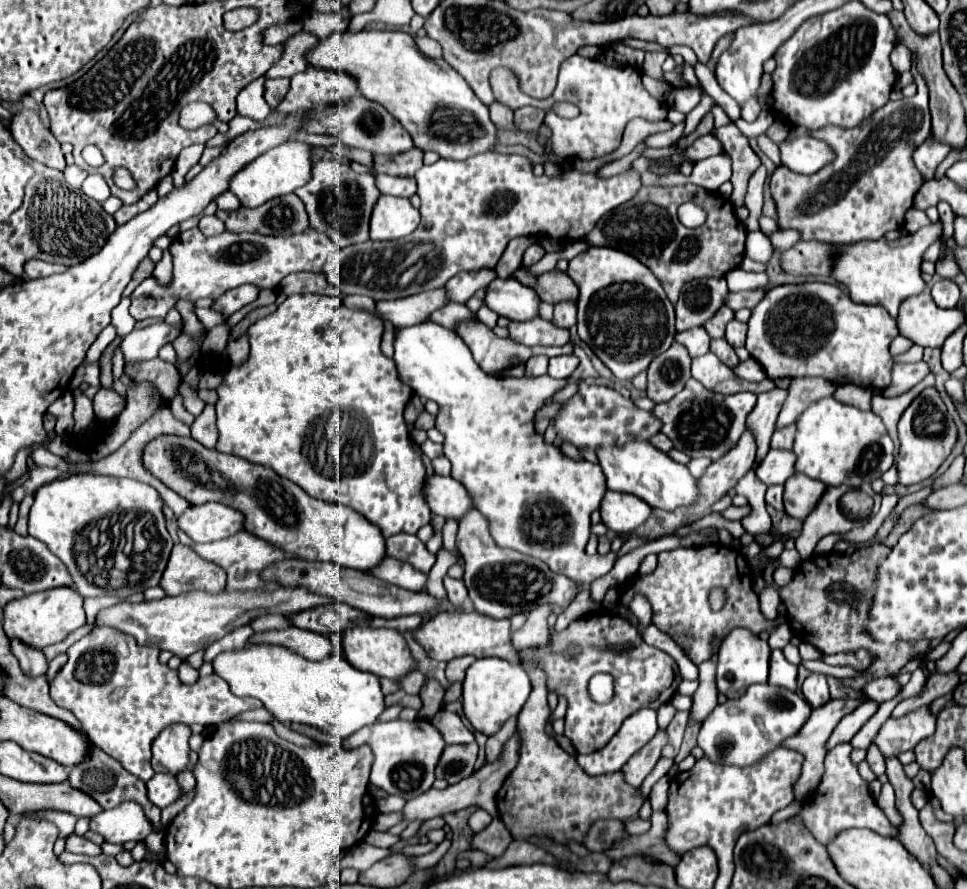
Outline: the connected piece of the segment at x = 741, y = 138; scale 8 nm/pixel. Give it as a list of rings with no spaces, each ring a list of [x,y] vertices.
[[[730,122],[722,128],[714,128],[712,134],[722,142],[726,154],[732,158],[732,178],[730,178],[730,182],[734,186],[734,192],[730,196],[730,202],[734,206],[744,206],[748,180],[756,172],[756,168],[760,166],[760,158],[750,148],[748,138],[736,128],[734,122]]]

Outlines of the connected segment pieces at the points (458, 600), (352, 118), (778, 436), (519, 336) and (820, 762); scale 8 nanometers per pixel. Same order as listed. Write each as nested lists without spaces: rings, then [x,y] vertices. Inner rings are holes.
[[[444,578],[444,586],[448,592],[448,600],[454,608],[462,608],[462,604],[468,600],[468,592],[462,580],[452,580],[452,578]]]
[[[354,98],[346,106],[330,106],[312,116],[312,120],[304,126],[310,134],[330,134],[342,140],[346,146],[368,150],[372,154],[402,154],[414,148],[412,136],[404,130],[404,126],[378,102],[366,98]]]
[[[794,424],[776,430],[772,436],[772,448],[782,448],[782,450],[792,450],[792,442],[794,442]]]
[[[540,316],[528,322],[510,322],[510,338],[524,346],[564,346],[570,340],[570,332],[558,328]]]
[[[830,700],[826,702],[824,706],[818,706],[812,710],[810,718],[806,720],[806,724],[792,736],[788,736],[786,740],[782,740],[780,746],[784,748],[790,748],[790,750],[796,750],[804,756],[804,762],[802,762],[802,770],[800,770],[800,776],[798,780],[794,782],[794,796],[796,800],[806,800],[810,796],[810,792],[814,792],[814,788],[818,786],[818,780],[822,778],[822,772],[824,772],[824,756],[826,756],[826,740],[830,738],[832,730],[836,728],[838,720],[846,714],[846,712],[852,712],[862,700]]]

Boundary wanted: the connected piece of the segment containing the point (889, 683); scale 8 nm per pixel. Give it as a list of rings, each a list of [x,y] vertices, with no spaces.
[[[876,678],[866,682],[862,688],[862,694],[874,702],[886,702],[894,698],[898,692],[900,692],[900,686],[894,678]]]

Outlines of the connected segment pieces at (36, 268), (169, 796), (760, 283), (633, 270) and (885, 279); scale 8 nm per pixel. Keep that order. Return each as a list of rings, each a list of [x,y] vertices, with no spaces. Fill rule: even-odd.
[[[28,260],[24,264],[24,278],[42,278],[42,276],[52,276],[58,272],[64,272],[64,266],[58,264],[50,264],[44,260]]]
[[[154,774],[146,782],[146,788],[150,802],[156,804],[158,808],[166,808],[168,804],[176,802],[182,796],[182,788],[172,774]]]
[[[740,266],[730,270],[726,274],[728,288],[730,292],[742,292],[742,290],[768,290],[770,288],[770,278],[766,272],[746,272]]]
[[[592,246],[570,260],[568,274],[580,290],[578,336],[618,380],[632,380],[654,356],[670,348],[676,334],[674,306],[644,264],[614,248]]]
[[[936,222],[926,228],[920,228],[916,234],[908,234],[906,238],[898,238],[894,242],[880,238],[874,242],[866,240],[862,244],[838,246],[838,260],[832,276],[848,288],[850,298],[854,302],[880,304],[888,310],[892,318],[898,318],[902,300],[910,296],[918,296],[926,288],[920,276],[920,264],[924,252],[932,242],[936,242],[940,232],[942,232],[942,222]]]

